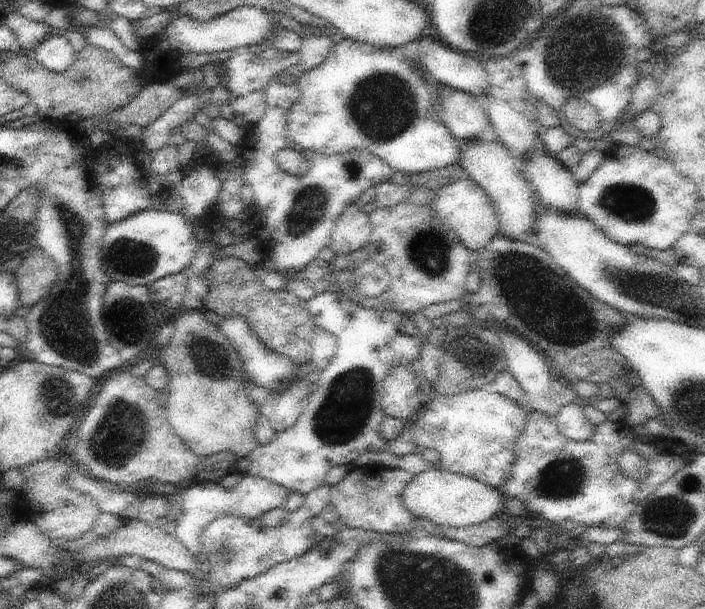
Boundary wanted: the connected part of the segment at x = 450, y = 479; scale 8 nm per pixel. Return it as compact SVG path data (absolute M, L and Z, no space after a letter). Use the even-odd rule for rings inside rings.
M431 468L427 472L417 474L405 488L403 488L403 506L409 510L415 518L431 520L437 528L469 528L483 524L491 520L493 516L503 516L503 502L505 496L487 486L481 480L475 480L471 476L453 474L441 468Z

